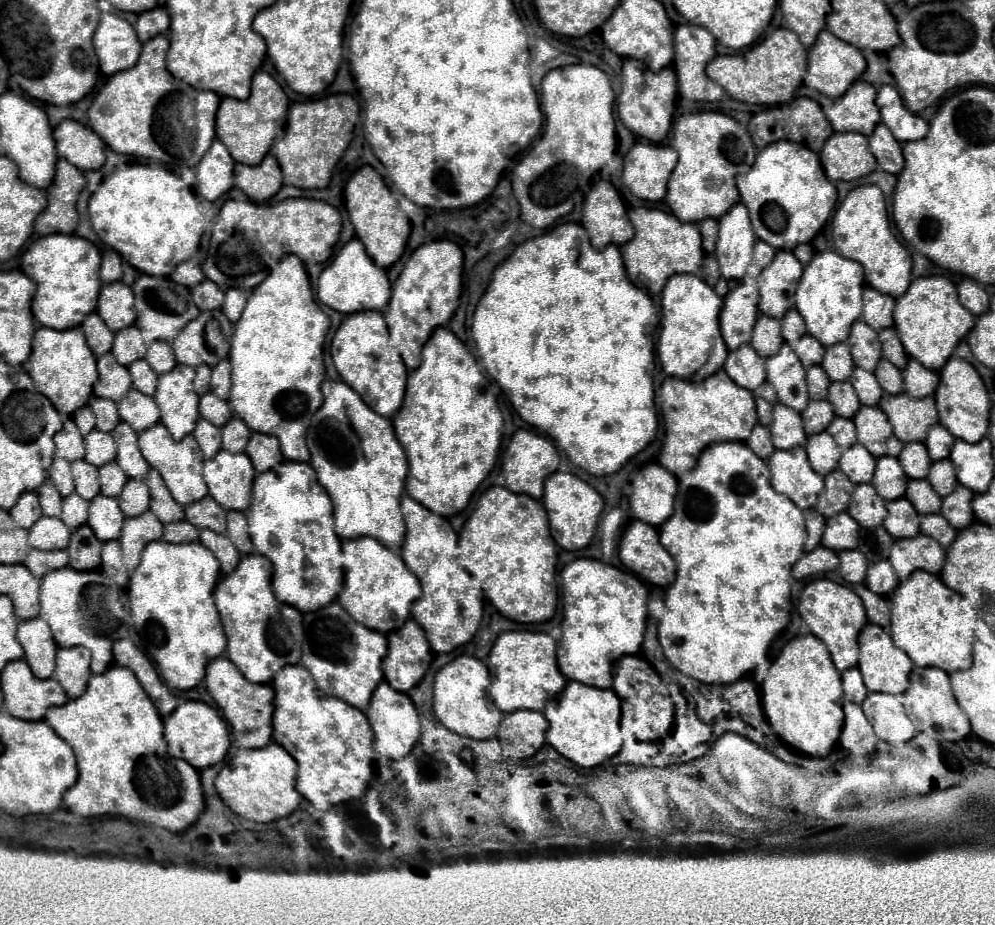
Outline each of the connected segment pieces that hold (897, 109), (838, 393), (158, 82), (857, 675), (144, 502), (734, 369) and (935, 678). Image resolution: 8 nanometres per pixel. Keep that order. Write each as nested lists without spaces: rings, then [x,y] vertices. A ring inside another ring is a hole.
[[[893,85],[877,87],[875,103],[881,111],[881,121],[889,127],[899,143],[923,139],[927,135],[929,125],[903,105],[903,99]]]
[[[833,381],[829,385],[827,401],[833,405],[835,415],[847,417],[847,419],[851,419],[861,405],[855,391],[853,391],[853,385],[849,381]]]
[[[157,35],[157,39],[149,39],[149,43],[143,43],[139,61],[131,69],[119,71],[109,77],[109,81],[101,87],[95,101],[91,103],[87,117],[91,129],[97,131],[97,135],[101,135],[107,147],[117,153],[159,159],[163,163],[179,167],[195,167],[215,137],[215,113],[221,103],[221,97],[215,91],[201,91],[197,87],[181,83],[179,79],[173,79],[173,75],[169,75],[165,67],[167,49],[169,39],[165,35]]]
[[[851,667],[851,669],[845,669],[841,675],[843,675],[843,697],[845,697],[845,701],[861,703],[867,695],[867,687],[863,683],[861,671],[857,667]]]
[[[127,479],[117,501],[119,501],[121,511],[127,517],[141,515],[149,507],[149,501],[151,501],[151,493],[149,493],[147,483],[143,479]]]
[[[743,345],[737,351],[731,351],[723,369],[727,371],[729,379],[747,391],[755,391],[759,385],[767,381],[763,359],[753,351],[753,347]]]
[[[915,667],[911,671],[909,679],[911,679],[911,685],[907,691],[889,693],[889,695],[895,695],[899,699],[905,713],[915,723],[917,731],[923,731],[929,737],[939,739],[939,741],[961,741],[971,733],[969,719],[967,719],[965,711],[959,707],[959,703],[955,701],[951,683],[949,683],[949,675],[945,671],[935,669],[935,667]]]

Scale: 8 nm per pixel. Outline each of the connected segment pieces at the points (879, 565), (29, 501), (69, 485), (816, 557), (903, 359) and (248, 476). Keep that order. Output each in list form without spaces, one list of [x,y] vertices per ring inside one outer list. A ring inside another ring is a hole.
[[[877,561],[877,563],[871,563],[871,565],[869,565],[865,585],[867,585],[873,593],[877,593],[877,595],[887,595],[887,593],[891,593],[891,591],[897,587],[897,583],[899,583],[897,573],[893,571],[893,567],[891,567],[889,561]]]
[[[25,491],[25,495],[19,497],[19,501],[15,503],[15,507],[9,513],[17,527],[29,529],[41,517],[41,507],[39,507],[37,495],[33,491]]]
[[[55,457],[53,465],[49,469],[49,479],[57,487],[57,491],[63,497],[67,497],[73,491],[73,477],[71,477],[71,471],[69,471],[69,461],[61,459],[61,457]]]
[[[817,547],[809,553],[803,553],[803,557],[792,568],[792,575],[797,580],[803,580],[823,571],[833,571],[837,565],[839,559],[835,551],[829,551],[827,547]]]
[[[885,329],[885,331],[879,331],[879,339],[883,343],[883,357],[889,359],[897,369],[903,369],[909,361],[909,357],[905,355],[903,351],[903,345],[901,341],[897,339],[895,331],[893,329]]]
[[[221,449],[213,459],[205,459],[203,463],[209,495],[227,511],[245,511],[249,507],[255,475],[253,463],[245,451],[233,453]]]

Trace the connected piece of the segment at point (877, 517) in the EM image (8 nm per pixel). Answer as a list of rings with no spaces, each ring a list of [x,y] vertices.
[[[859,483],[851,495],[851,505],[847,513],[861,525],[861,527],[877,527],[887,517],[885,499],[877,495],[871,483]]]

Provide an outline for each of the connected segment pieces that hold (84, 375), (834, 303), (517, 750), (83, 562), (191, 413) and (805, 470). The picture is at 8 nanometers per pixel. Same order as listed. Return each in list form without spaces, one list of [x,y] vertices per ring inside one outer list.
[[[37,327],[33,353],[27,361],[27,373],[35,381],[37,391],[51,399],[57,411],[73,413],[87,405],[91,397],[91,387],[97,379],[97,359],[79,327],[71,327],[69,331],[49,331],[49,327]]]
[[[821,251],[811,257],[811,261],[805,265],[803,277],[797,287],[797,311],[805,319],[807,331],[825,347],[833,343],[841,343],[849,337],[849,329],[853,321],[859,319],[863,309],[863,297],[861,289],[865,283],[863,267],[853,261],[845,259],[835,251]]]
[[[513,711],[501,719],[497,739],[503,745],[507,757],[519,761],[535,755],[545,743],[545,731],[549,723],[539,711]]]
[[[89,525],[77,527],[77,531],[73,531],[71,535],[69,547],[65,549],[69,555],[69,567],[77,571],[97,569],[101,565],[101,559],[99,559],[101,547],[103,543],[93,535]]]
[[[177,365],[173,371],[159,375],[155,403],[173,439],[189,435],[199,419],[199,395],[193,389],[193,379],[195,369],[185,365]]]
[[[791,447],[789,451],[775,449],[775,453],[767,459],[767,465],[771,469],[771,485],[773,485],[773,489],[777,493],[787,495],[799,509],[815,507],[819,493],[825,489],[825,483],[823,483],[823,475],[817,475],[811,469],[809,459],[807,459],[803,447]]]

